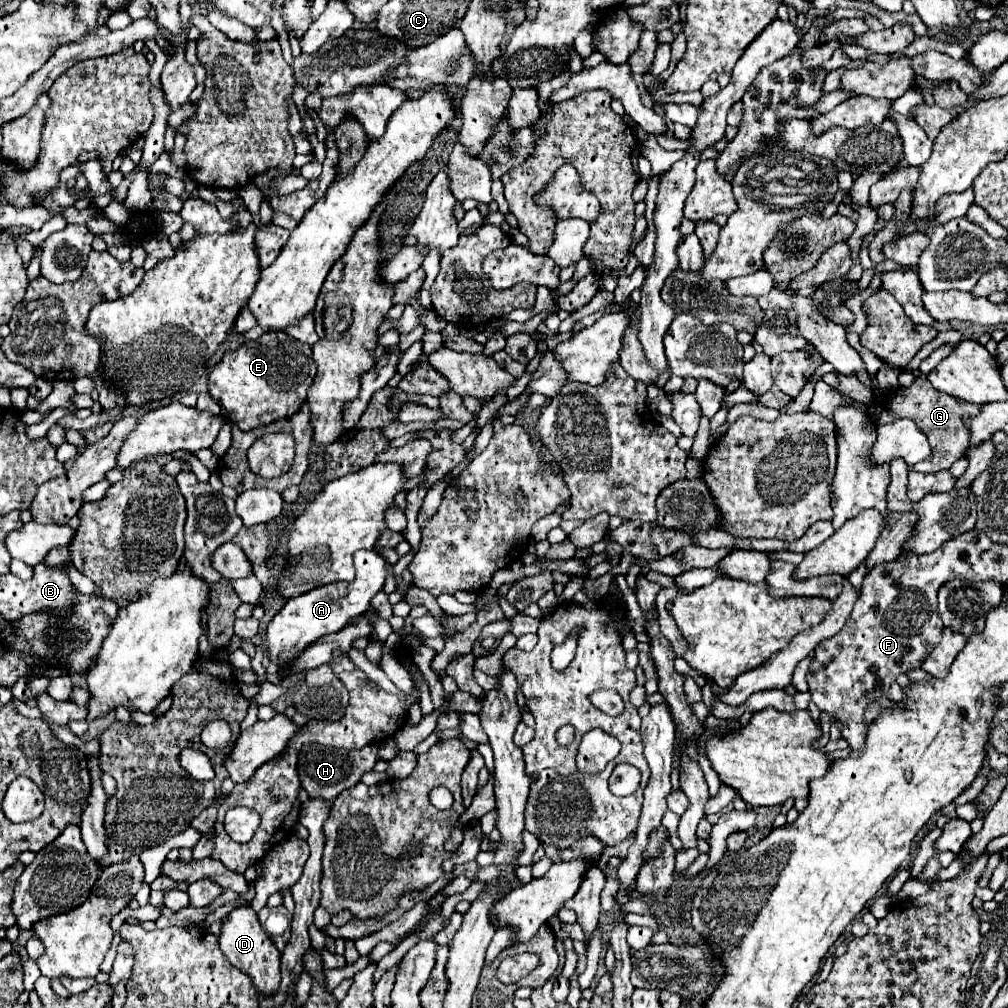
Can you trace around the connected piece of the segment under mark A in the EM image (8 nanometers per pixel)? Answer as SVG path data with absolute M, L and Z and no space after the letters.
M360 550L354 554L356 580L354 582L332 582L288 600L284 608L274 616L266 630L266 646L270 650L270 660L278 666L286 666L292 658L300 654L310 642L320 636L342 630L350 618L364 614L370 608L370 600L384 588L386 580L386 560L378 550Z

